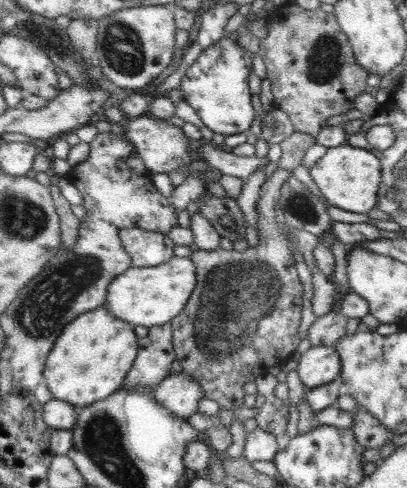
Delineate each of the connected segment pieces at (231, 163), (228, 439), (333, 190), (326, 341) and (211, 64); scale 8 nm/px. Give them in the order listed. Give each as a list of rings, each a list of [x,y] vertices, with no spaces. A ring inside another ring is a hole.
[[[204,139],[199,140],[198,159],[203,160],[208,166],[218,172],[218,174],[228,174],[228,176],[236,176],[241,178],[243,182],[247,182],[249,176],[259,167],[264,168],[268,163],[267,157],[258,158],[256,155],[237,156],[232,153],[231,149],[224,146],[213,144],[212,141]]]
[[[196,411],[186,417],[186,421],[194,426],[200,433],[210,437],[206,444],[211,450],[217,452],[220,457],[226,456],[228,447],[233,444],[230,430],[220,421],[219,413],[207,416]]]
[[[348,144],[327,148],[322,158],[309,170],[312,180],[322,192],[323,198],[328,200],[329,204],[356,212],[356,214],[366,214],[374,206],[377,206],[377,190],[381,182],[381,162],[374,153],[367,148],[356,148]]]
[[[336,309],[316,318],[308,329],[307,338],[313,346],[336,347],[336,344],[346,335],[347,316]]]
[[[227,36],[202,49],[197,60],[190,64],[180,82],[184,101],[188,103],[212,132],[224,136],[247,134],[255,118],[248,76],[252,70],[254,54]]]

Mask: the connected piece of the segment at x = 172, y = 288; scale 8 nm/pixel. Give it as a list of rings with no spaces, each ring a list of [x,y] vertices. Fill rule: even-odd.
[[[174,255],[165,263],[153,267],[128,267],[114,277],[108,285],[108,293],[103,307],[120,320],[133,327],[146,328],[171,323],[172,319],[184,309],[186,301],[196,287],[196,268],[189,257]]]

